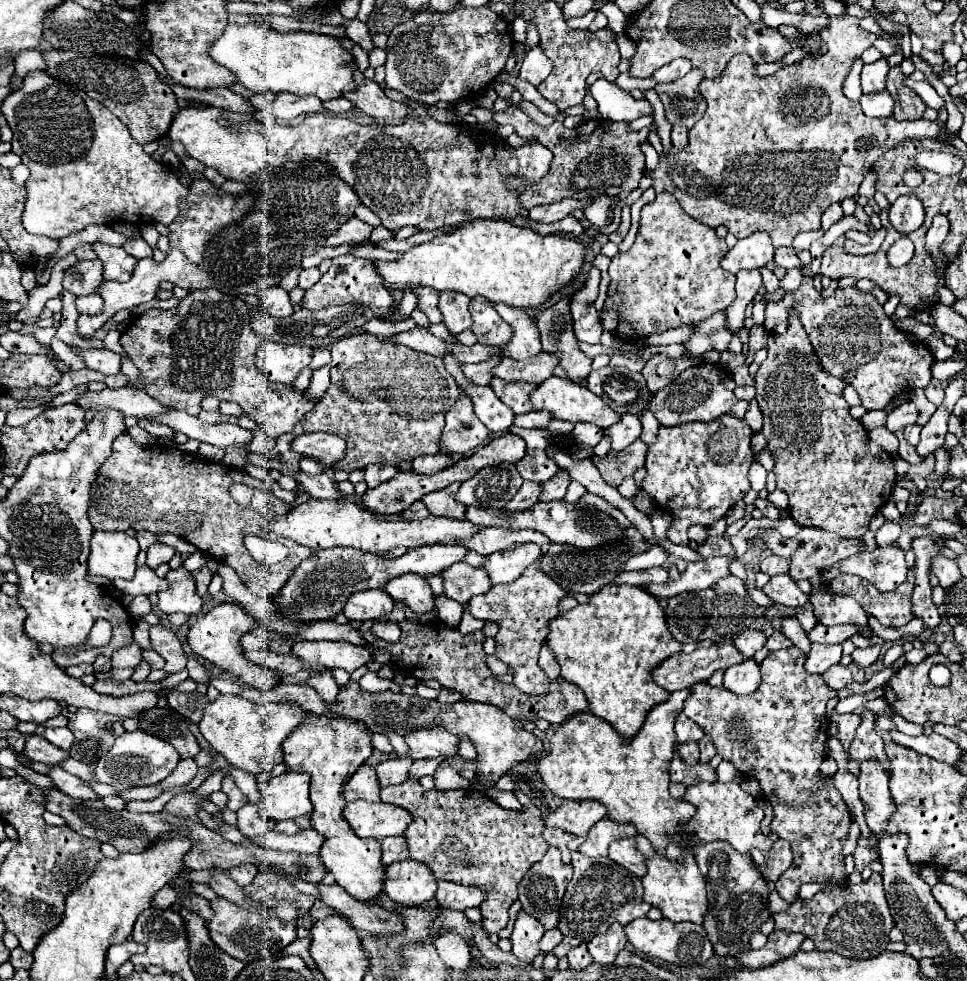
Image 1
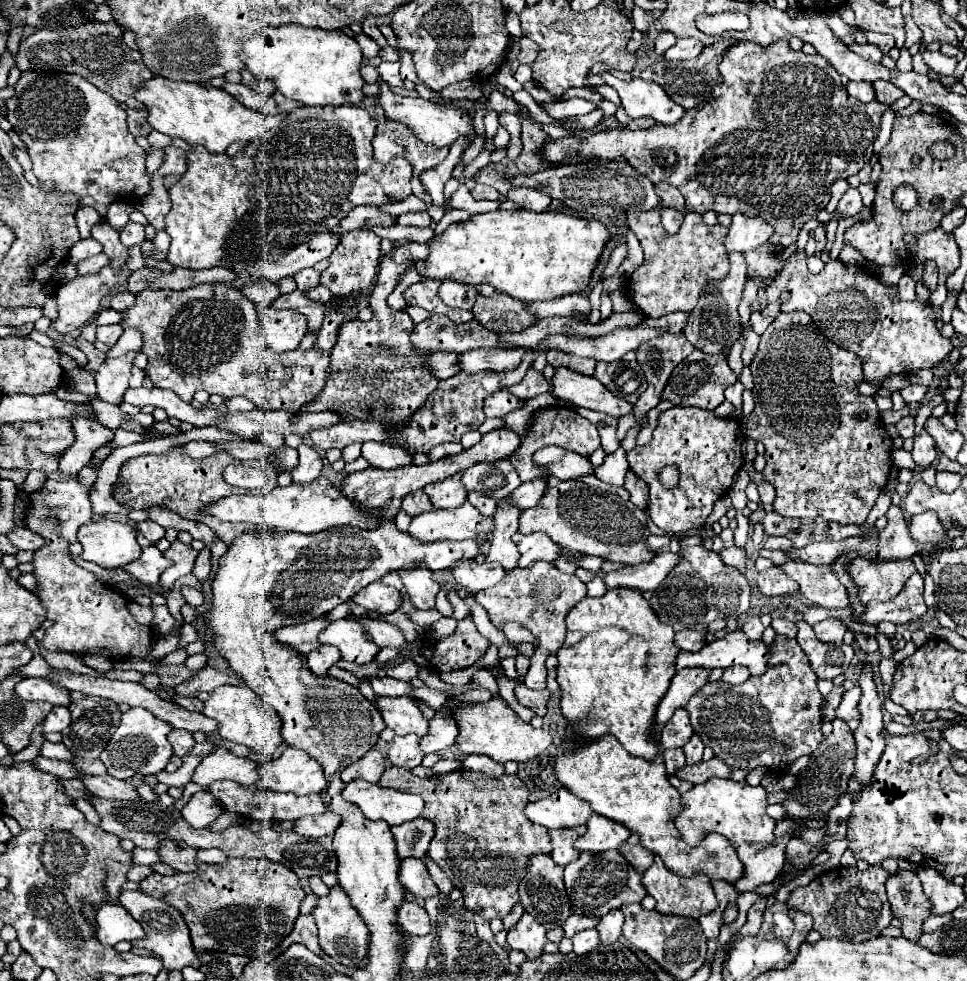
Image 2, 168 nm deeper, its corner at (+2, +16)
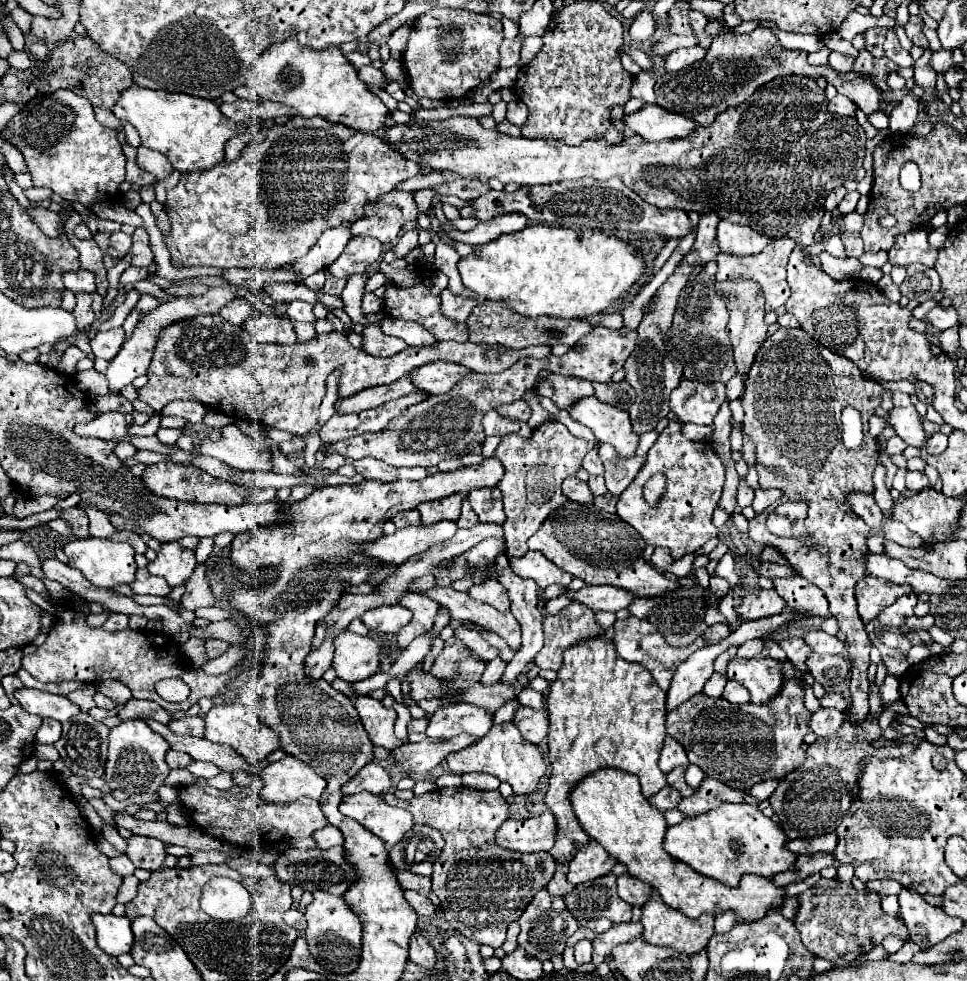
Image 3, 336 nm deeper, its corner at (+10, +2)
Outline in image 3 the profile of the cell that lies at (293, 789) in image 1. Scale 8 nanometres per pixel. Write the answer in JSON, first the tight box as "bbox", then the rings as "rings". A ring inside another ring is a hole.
{"bbox":[259,756,325,802],"rings":[[[293,756],[269,764],[261,778],[263,788],[259,790],[259,796],[265,802],[295,802],[303,796],[319,800],[325,788],[325,780],[317,776],[311,766]]]}

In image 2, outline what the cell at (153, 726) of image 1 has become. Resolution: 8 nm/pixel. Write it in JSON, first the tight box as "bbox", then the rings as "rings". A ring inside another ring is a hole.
{"bbox":[169,730,195,758],"rings":[[[173,730],[173,738],[169,738],[171,746],[173,746],[173,752],[183,758],[191,752],[191,748],[195,746],[195,740],[189,732],[181,732],[181,730]]]}

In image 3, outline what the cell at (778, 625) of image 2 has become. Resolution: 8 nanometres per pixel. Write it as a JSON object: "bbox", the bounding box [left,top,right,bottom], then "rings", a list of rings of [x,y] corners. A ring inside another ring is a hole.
{"bbox":[779,638,814,686],"rings":[[[787,638],[787,640],[781,640],[779,646],[785,650],[787,658],[789,658],[797,668],[803,670],[805,684],[807,684],[807,686],[813,686],[814,678],[811,678],[811,674],[807,672],[807,666],[805,666],[805,660],[807,660],[807,656],[811,654],[811,648],[805,644],[805,640],[803,640],[803,638]]]}

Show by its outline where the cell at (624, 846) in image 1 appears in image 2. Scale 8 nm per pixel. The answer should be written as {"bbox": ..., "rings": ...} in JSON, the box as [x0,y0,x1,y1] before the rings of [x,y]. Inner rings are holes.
{"bbox":[619,844,653,874],"rings":[[[623,844],[619,848],[619,852],[637,870],[637,874],[643,874],[653,864],[653,854],[651,852],[645,852],[645,848],[641,848],[641,846],[627,846],[627,844]]]}

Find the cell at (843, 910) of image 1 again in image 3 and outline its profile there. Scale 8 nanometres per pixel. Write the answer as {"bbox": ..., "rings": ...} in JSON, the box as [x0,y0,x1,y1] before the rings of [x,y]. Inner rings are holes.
{"bbox":[795,878,907,964],"rings":[[[821,878],[815,886],[799,896],[799,908],[795,926],[801,932],[803,944],[815,956],[821,956],[833,964],[849,964],[857,960],[889,934],[907,940],[907,930],[895,916],[881,910],[881,896],[877,892],[855,890],[853,884],[841,880]]]}

